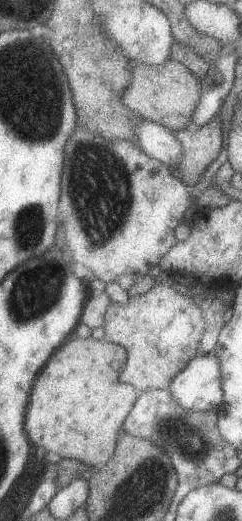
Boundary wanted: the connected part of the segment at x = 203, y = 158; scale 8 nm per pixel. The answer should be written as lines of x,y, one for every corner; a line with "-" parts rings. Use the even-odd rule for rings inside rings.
215,116
205,126
183,129
175,136
182,144
182,162
177,166
177,176
183,175
192,188
209,164
221,154
223,123

